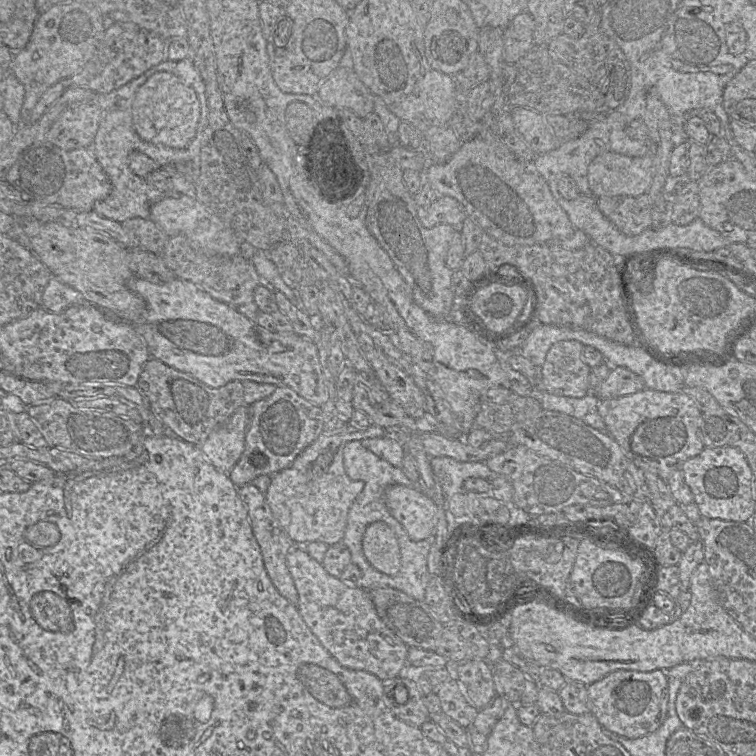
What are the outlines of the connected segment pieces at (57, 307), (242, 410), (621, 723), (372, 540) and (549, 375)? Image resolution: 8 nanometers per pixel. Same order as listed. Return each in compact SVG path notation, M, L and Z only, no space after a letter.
M52 277L44 289L41 308L52 313L59 313L73 305L89 304L76 289Z
M243 405L224 424L213 430L199 446L218 471L228 474L239 461L245 449L249 426L250 409Z
M614 671L587 686L588 709L600 725L626 738L640 738L657 730L668 712L668 679L663 671Z
M382 521L367 526L362 550L368 563L379 572L395 575L401 568L398 540L392 529Z
M569 340L554 344L540 367L540 391L582 398L591 392L591 368L582 360L584 345Z

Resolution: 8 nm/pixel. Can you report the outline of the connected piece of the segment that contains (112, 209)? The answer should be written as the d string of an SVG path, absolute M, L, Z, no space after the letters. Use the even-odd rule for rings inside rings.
M149 69L143 75L128 82L122 87L110 93L100 93L96 97L96 103L101 108L102 119L89 150L95 156L104 172L107 174L112 190L103 200L96 202L92 211L117 222L124 222L130 218L149 218L153 204L161 200L169 193L162 193L148 183L146 178L133 173L129 166L129 156L134 152L146 154L159 167L184 166L196 159L204 144L204 131L199 132L199 124L196 137L184 149L169 148L160 144L153 144L142 140L136 133L132 124L132 102L138 88L153 74Z

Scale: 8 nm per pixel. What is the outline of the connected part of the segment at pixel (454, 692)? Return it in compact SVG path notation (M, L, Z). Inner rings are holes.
M457 679L443 683L435 694L441 712L464 728L471 725L479 712L471 703L465 685Z

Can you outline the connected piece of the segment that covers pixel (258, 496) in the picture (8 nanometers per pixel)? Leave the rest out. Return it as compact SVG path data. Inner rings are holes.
M248 484L237 486L239 497L246 505L254 537L259 545L265 570L277 591L292 604L296 604L298 593L287 565L287 556L295 544L281 528L258 487Z

